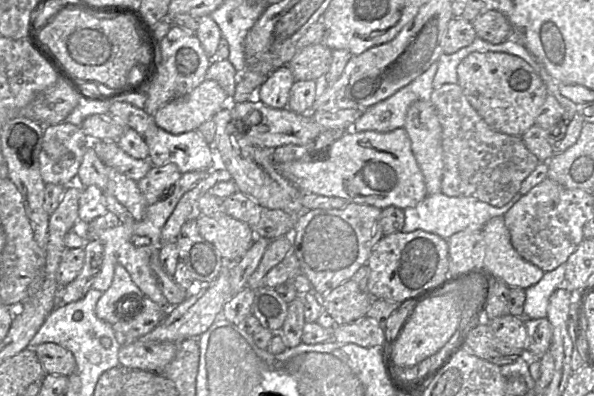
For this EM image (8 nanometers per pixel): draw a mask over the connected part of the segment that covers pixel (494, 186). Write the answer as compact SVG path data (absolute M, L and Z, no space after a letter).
M458 83L443 84L434 89L430 102L436 110L442 129L444 168L441 193L449 197L474 197L494 207L506 205L540 163L539 159L526 147L521 136L508 135L492 129L469 103Z

